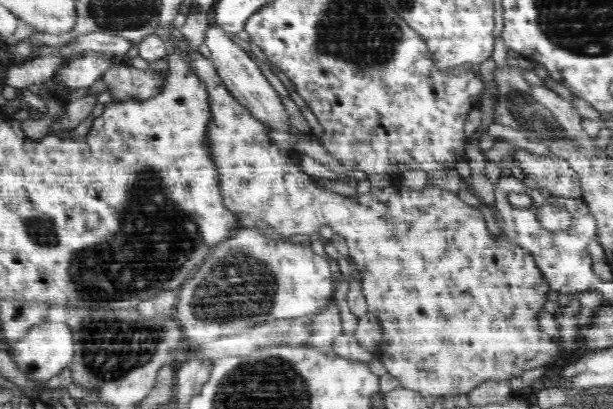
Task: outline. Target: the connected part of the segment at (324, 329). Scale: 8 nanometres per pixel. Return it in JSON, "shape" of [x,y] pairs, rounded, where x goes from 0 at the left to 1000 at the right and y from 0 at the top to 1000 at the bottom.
{"shape":[[[545,731],[519,768],[511,770],[509,780],[507,817],[501,841],[515,848],[515,853],[525,853],[532,863],[545,861],[543,831],[558,814],[555,758]]]}

